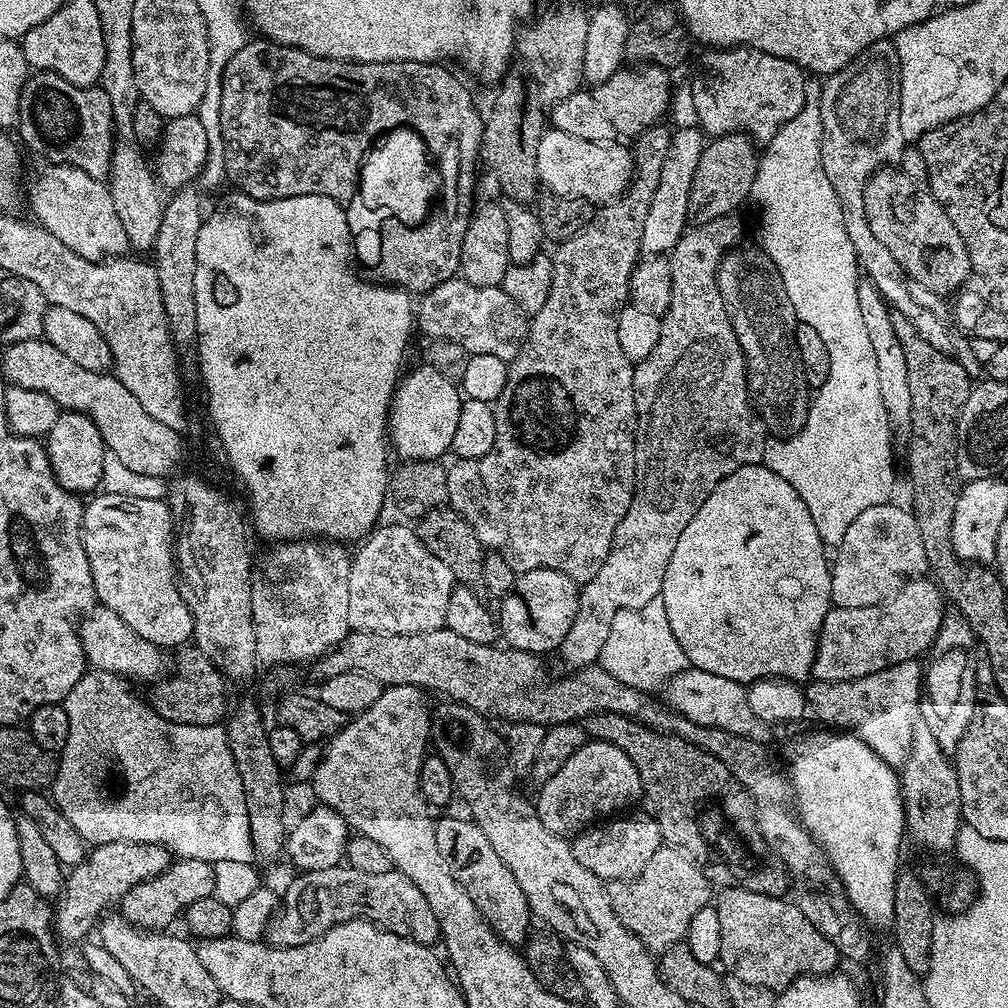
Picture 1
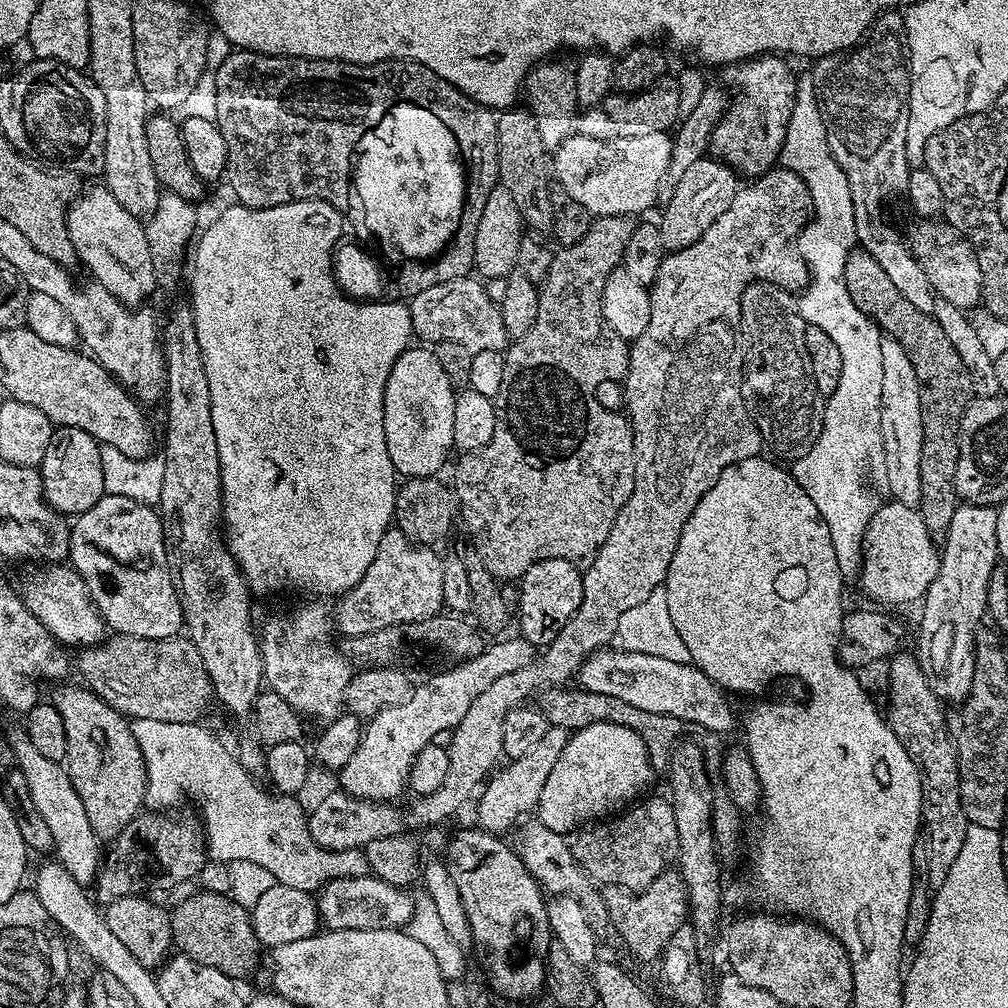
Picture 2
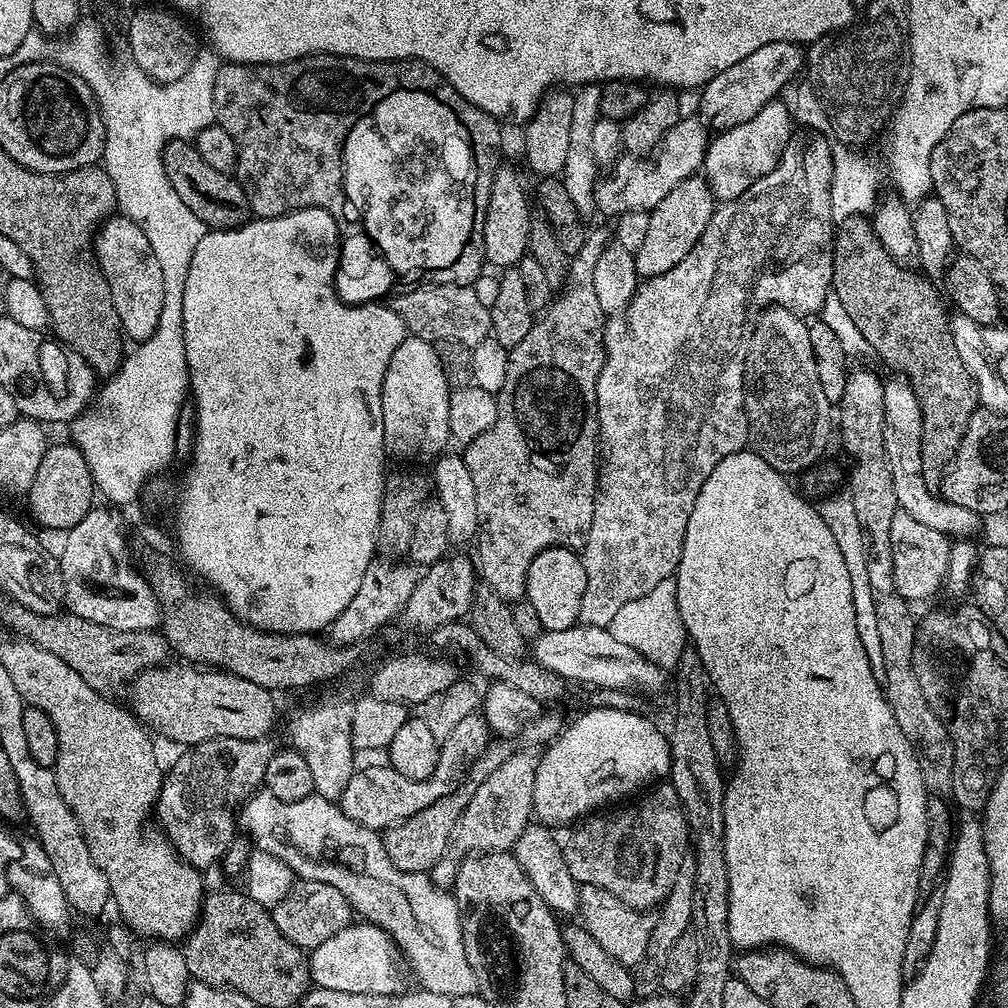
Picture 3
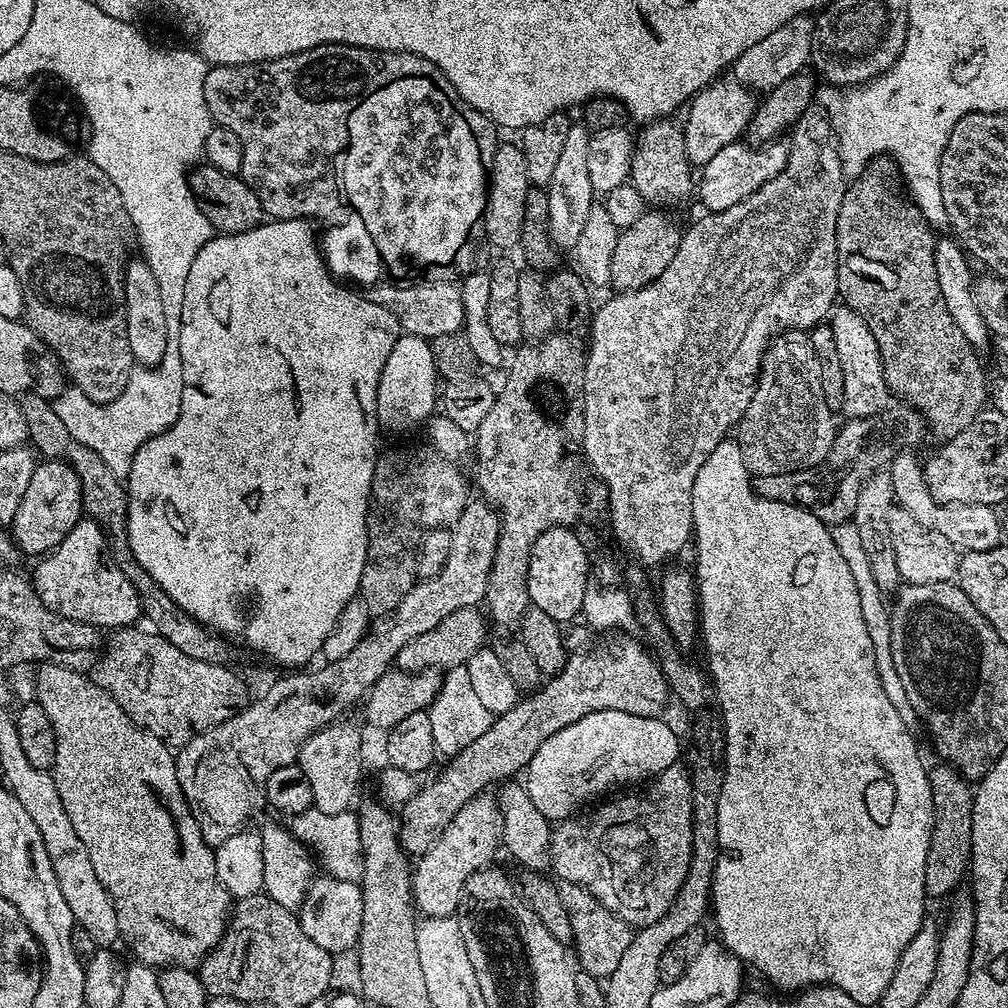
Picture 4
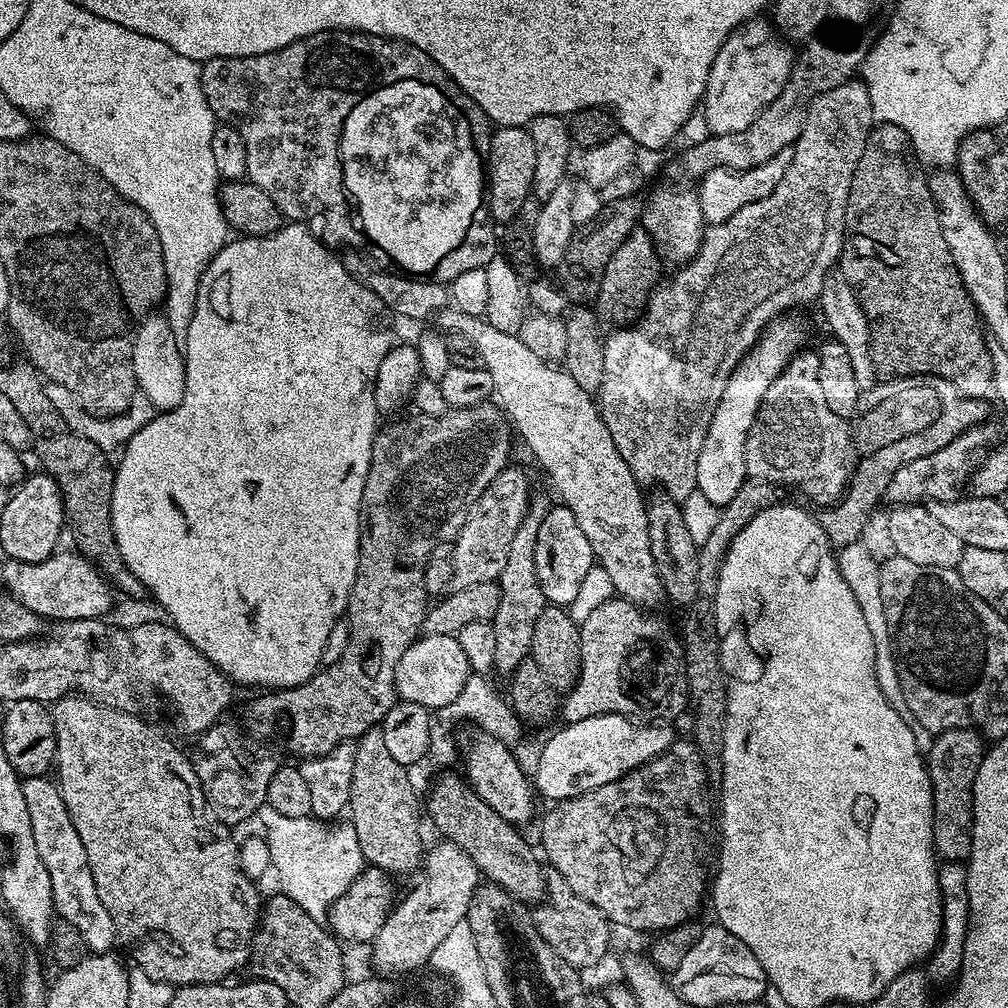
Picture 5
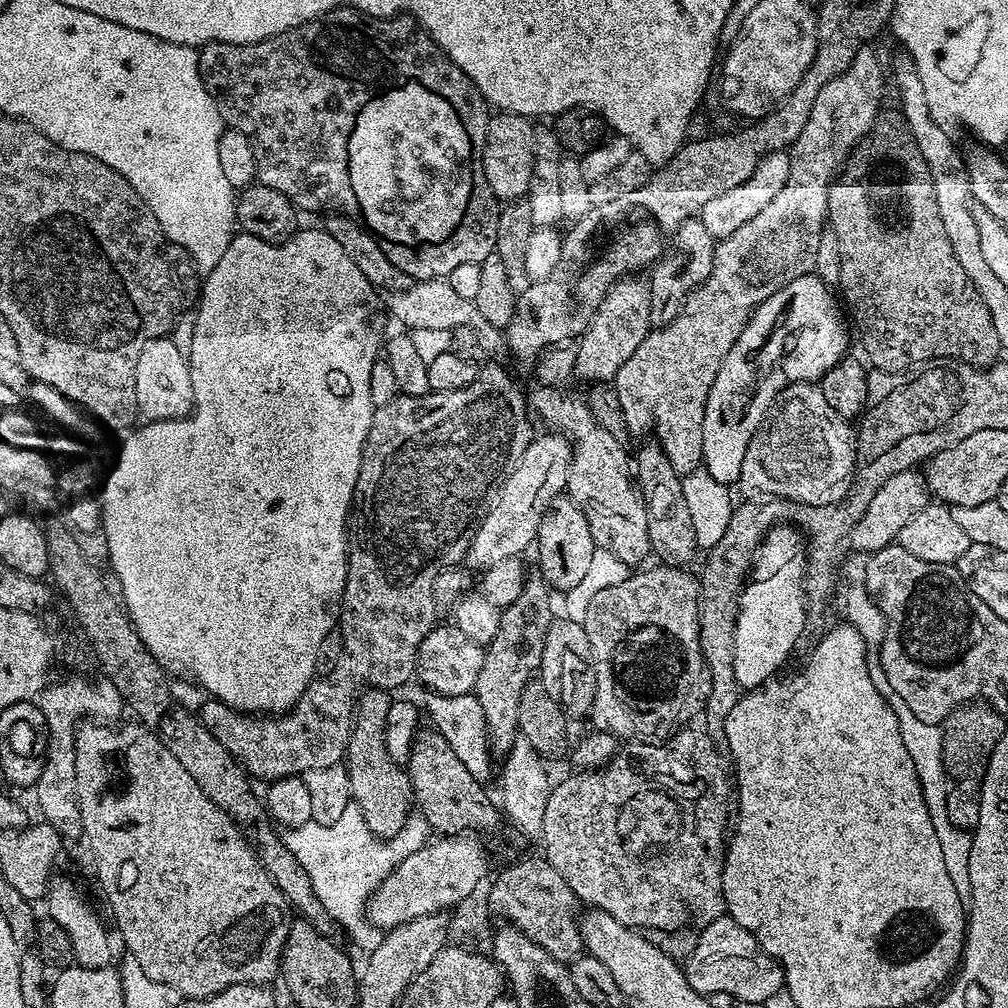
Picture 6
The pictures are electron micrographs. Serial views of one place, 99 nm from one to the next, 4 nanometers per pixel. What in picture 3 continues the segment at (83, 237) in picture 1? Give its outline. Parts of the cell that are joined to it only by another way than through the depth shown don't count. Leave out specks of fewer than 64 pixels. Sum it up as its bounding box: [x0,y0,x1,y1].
[94,214,166,342]

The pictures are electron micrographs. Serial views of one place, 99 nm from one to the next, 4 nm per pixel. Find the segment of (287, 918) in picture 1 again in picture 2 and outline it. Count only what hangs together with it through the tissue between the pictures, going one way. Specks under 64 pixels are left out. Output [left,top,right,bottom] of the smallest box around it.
[317,874,415,930]

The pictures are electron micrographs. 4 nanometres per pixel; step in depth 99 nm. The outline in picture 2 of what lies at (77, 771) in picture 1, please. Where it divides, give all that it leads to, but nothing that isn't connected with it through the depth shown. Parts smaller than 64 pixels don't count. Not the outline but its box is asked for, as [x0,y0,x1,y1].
[132,718,369,893]

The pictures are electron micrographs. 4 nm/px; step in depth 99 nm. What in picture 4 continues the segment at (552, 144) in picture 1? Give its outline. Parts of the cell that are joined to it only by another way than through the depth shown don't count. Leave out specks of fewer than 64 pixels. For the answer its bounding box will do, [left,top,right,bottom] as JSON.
[682,79,757,166]

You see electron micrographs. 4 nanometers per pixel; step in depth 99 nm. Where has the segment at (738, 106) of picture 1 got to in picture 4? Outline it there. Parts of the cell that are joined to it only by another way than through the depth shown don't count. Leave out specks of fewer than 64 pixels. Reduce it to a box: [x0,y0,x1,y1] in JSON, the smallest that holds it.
[698,138,790,212]

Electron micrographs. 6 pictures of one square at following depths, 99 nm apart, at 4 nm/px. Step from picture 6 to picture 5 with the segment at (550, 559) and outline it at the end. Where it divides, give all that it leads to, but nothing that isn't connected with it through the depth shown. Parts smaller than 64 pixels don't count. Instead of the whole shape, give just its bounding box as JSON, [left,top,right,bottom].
[534,506,594,606]

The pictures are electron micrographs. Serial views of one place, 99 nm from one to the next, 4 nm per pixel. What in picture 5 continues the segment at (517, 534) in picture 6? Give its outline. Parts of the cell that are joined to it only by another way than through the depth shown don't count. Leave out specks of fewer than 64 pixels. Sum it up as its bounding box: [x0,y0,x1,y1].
[450,466,530,588]

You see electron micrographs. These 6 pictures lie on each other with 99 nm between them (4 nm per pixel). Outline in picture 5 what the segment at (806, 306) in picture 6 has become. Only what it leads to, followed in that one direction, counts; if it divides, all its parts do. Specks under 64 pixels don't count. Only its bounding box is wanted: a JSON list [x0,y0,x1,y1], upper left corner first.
[696,318,804,505]

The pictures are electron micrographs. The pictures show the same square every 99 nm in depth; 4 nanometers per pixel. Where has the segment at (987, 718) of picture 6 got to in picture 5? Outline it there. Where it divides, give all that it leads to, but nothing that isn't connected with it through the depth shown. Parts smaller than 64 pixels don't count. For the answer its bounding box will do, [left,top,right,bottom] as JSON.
[926,728,986,861]

